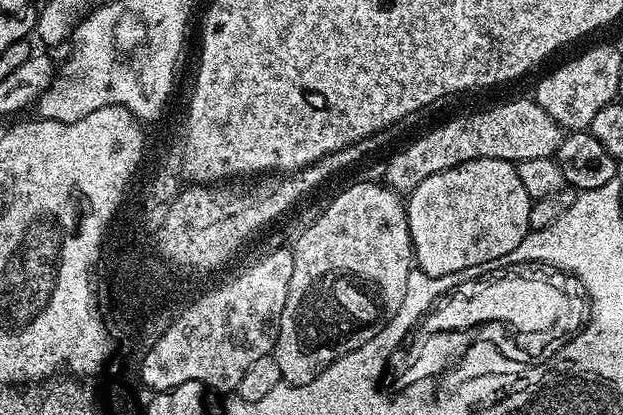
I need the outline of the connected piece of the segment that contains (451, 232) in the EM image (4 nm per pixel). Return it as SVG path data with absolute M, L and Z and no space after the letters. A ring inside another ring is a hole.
M472 159L468 163L460 163L456 167L448 167L448 171L436 171L436 175L428 175L424 183L420 183L413 191L408 194L408 200L405 202L406 222L410 228L410 241L414 244L414 259L417 268L421 269L429 277L439 277L441 279L450 279L455 275L465 274L467 271L477 270L483 266L488 266L494 262L499 262L511 255L517 254L522 248L522 240L526 233L531 232L530 227L530 206L532 199L528 191L524 191L524 183L520 183L520 175L515 162L505 161L504 159Z

